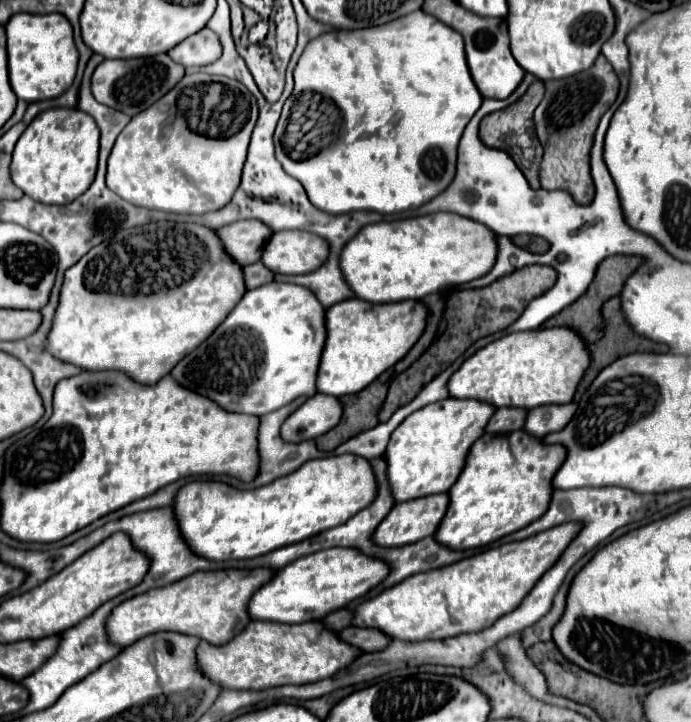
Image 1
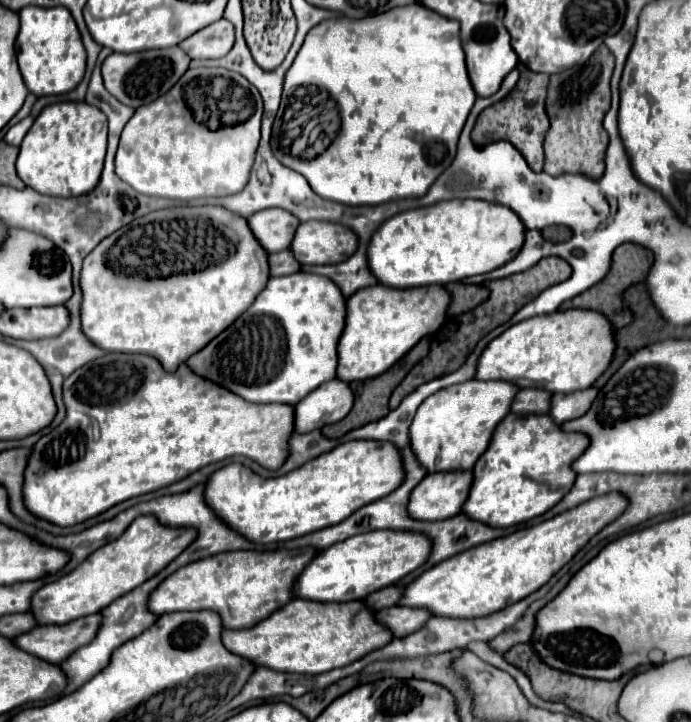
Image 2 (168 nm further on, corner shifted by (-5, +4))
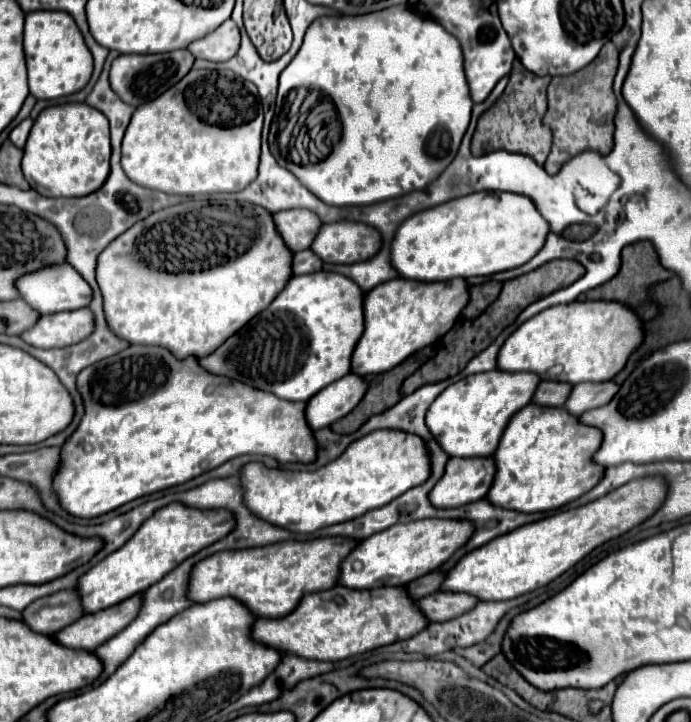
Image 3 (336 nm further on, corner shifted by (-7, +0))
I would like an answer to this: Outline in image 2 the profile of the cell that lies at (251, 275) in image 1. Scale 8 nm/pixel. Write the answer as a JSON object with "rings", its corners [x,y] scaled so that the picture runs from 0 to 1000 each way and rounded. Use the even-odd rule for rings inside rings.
{"rings":[[[417,346],[391,352],[388,368],[391,368],[391,382],[414,382],[414,380],[425,380],[434,374],[434,366],[423,360],[423,352]]]}

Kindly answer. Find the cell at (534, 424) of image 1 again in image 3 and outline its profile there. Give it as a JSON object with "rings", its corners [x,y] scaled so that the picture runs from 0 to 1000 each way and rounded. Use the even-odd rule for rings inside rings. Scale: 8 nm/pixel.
{"rings":[[[842,529],[834,532],[822,557],[816,560],[816,565],[831,573],[831,576],[842,576],[842,571],[865,565],[871,560],[880,560],[891,543],[894,543],[894,532],[891,529]]]}

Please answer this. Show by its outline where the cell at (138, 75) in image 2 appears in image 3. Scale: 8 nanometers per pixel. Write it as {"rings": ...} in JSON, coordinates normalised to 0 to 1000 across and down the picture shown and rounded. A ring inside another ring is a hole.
{"rings":[[[249,69],[240,75],[174,75],[162,86],[159,97],[159,116],[162,125],[171,127],[171,133],[191,147],[217,141],[229,136],[234,127],[240,127],[246,119],[252,119],[258,111],[263,111],[281,89],[281,78],[272,69]]]}

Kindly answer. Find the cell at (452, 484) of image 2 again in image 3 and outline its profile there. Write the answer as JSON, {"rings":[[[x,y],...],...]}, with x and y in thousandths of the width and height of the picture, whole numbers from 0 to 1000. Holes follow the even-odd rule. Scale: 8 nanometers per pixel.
{"rings":[[[715,634],[648,637],[643,659],[622,681],[622,695],[634,704],[660,704],[703,687],[715,665]]]}

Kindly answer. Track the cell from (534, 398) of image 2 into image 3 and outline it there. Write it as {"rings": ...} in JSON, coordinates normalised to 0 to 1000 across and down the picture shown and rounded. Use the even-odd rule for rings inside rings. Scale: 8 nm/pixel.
{"rings":[[[784,526],[770,557],[784,562],[813,562],[819,548],[825,548],[828,532],[796,532],[796,526]]]}

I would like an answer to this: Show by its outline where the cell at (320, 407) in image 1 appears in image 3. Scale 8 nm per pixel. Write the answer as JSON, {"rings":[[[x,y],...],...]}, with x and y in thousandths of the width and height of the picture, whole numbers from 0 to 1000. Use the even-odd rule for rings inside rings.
{"rings":[[[501,518],[495,526],[472,535],[460,548],[452,548],[443,562],[443,582],[452,596],[478,590],[498,579],[530,546],[530,529],[524,521]]]}

